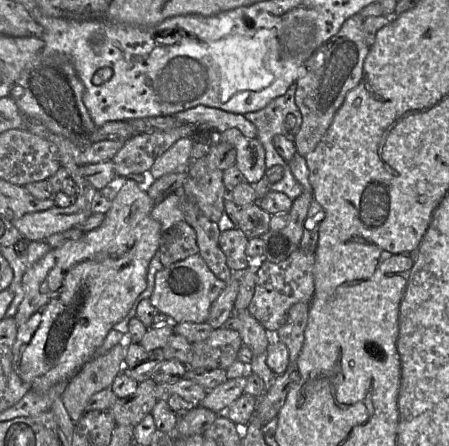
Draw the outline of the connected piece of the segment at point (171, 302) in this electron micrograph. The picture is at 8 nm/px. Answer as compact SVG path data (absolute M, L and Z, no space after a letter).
M199 253L185 260L163 267L155 275L154 288L149 297L151 304L168 315L173 324L183 322L204 323L207 321L210 307L226 286L209 269Z

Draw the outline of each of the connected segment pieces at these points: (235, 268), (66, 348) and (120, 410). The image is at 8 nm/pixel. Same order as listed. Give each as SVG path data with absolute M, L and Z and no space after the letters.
M238 228L225 230L219 236L219 244L225 255L228 267L235 273L241 273L252 263L247 254L248 238Z
M126 180L119 188L111 208L105 214L105 219L101 226L95 230L84 233L78 240L70 241L61 247L52 249L24 273L22 277L24 297L18 307L17 313L14 315L18 330L12 348L12 364L16 373L31 390L45 391L61 381L69 381L86 363L95 357L96 350L102 345L109 331L127 315L136 298L145 290L149 263L159 249L163 233L159 222L154 220L151 216L151 211L155 204L156 202L148 195L145 188L134 180Z
M149 378L139 383L134 394L118 399L108 409L116 424L135 427L150 414L158 402L155 395L156 386L157 384Z

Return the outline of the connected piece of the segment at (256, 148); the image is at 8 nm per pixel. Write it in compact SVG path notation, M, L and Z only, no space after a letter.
M237 128L217 132L215 141L231 144L236 150L235 166L240 170L244 181L254 184L265 174L265 149L255 138L247 138Z

